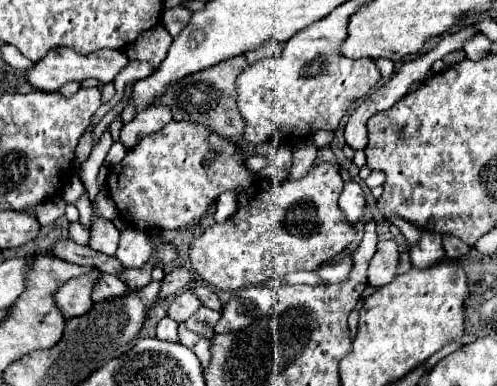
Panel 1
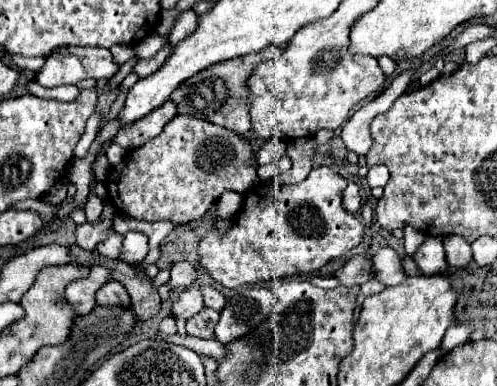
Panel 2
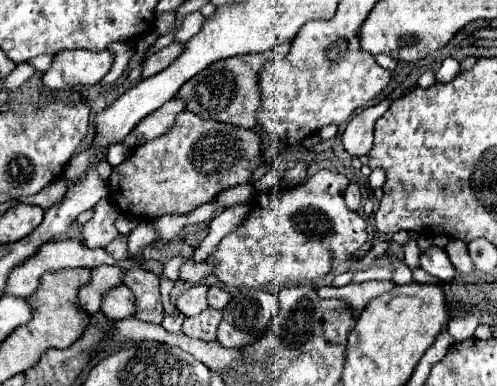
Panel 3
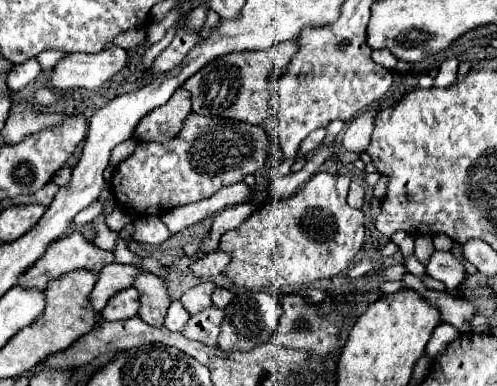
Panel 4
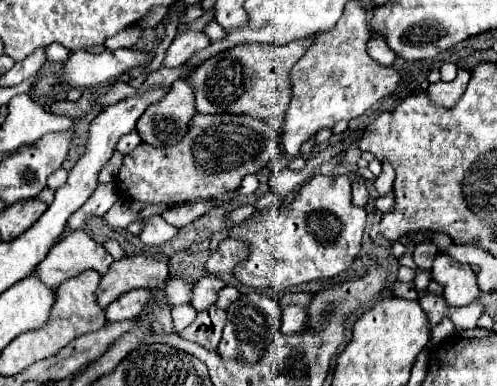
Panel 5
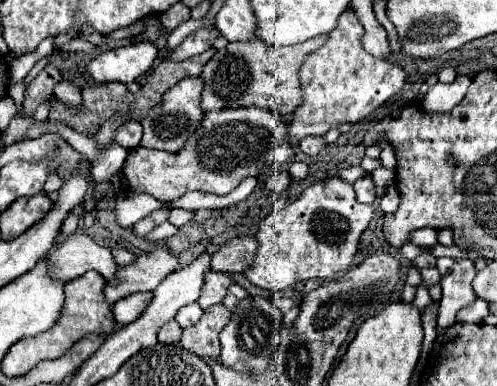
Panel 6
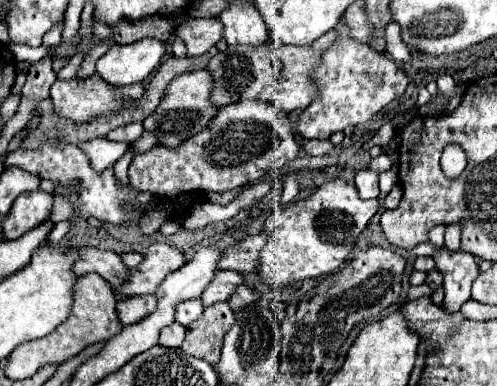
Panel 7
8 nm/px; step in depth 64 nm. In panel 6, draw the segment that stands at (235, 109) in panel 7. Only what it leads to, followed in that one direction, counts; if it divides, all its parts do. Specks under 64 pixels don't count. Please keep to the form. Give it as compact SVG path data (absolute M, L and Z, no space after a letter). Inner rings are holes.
M228 108L206 112L196 132L178 152L150 150L144 146L128 152L122 174L132 192L144 192L160 202L172 202L192 190L218 196L228 194L242 182L242 178L258 176L266 164L280 164L290 156L292 148L288 148L288 130L278 116L260 112L260 108Z

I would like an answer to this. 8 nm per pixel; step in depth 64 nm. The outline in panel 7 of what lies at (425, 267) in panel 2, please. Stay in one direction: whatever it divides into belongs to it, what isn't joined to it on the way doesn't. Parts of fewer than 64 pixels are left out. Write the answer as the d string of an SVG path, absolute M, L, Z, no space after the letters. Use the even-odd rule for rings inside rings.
M442 250L434 256L434 260L436 260L436 268L444 276L442 308L448 314L454 314L460 310L460 306L464 302L470 300L470 286L476 280L476 276L480 274L476 258L462 250L456 250L456 252Z

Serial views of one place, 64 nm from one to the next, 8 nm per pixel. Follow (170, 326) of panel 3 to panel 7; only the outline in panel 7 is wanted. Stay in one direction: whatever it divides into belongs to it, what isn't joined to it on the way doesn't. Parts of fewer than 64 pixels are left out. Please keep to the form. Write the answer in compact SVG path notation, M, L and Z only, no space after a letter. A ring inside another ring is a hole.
M192 300L192 302L184 302L176 308L176 322L182 326L190 326L194 320L200 318L202 314L202 302L200 300Z

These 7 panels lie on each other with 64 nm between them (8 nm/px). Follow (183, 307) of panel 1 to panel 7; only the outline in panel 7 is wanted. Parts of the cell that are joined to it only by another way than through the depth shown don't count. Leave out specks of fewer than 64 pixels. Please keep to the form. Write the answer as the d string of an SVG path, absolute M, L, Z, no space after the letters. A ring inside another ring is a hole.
M224 270L224 272L216 272L212 282L206 286L204 294L202 294L202 304L204 308L206 306L212 306L216 302L224 302L228 300L228 296L234 292L234 288L242 284L242 278L238 272L232 272L232 270Z

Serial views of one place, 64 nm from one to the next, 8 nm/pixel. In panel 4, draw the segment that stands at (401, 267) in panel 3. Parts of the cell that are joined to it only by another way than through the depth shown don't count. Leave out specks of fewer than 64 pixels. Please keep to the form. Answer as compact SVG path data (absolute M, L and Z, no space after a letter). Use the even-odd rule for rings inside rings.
M404 274L402 282L410 288L416 288L426 300L434 302L442 314L442 322L448 322L448 324L454 324L456 328L464 330L468 328L468 322L474 314L474 306L462 298L454 298L452 294L446 294L446 292L436 292L436 290L428 290L416 276L412 274Z

